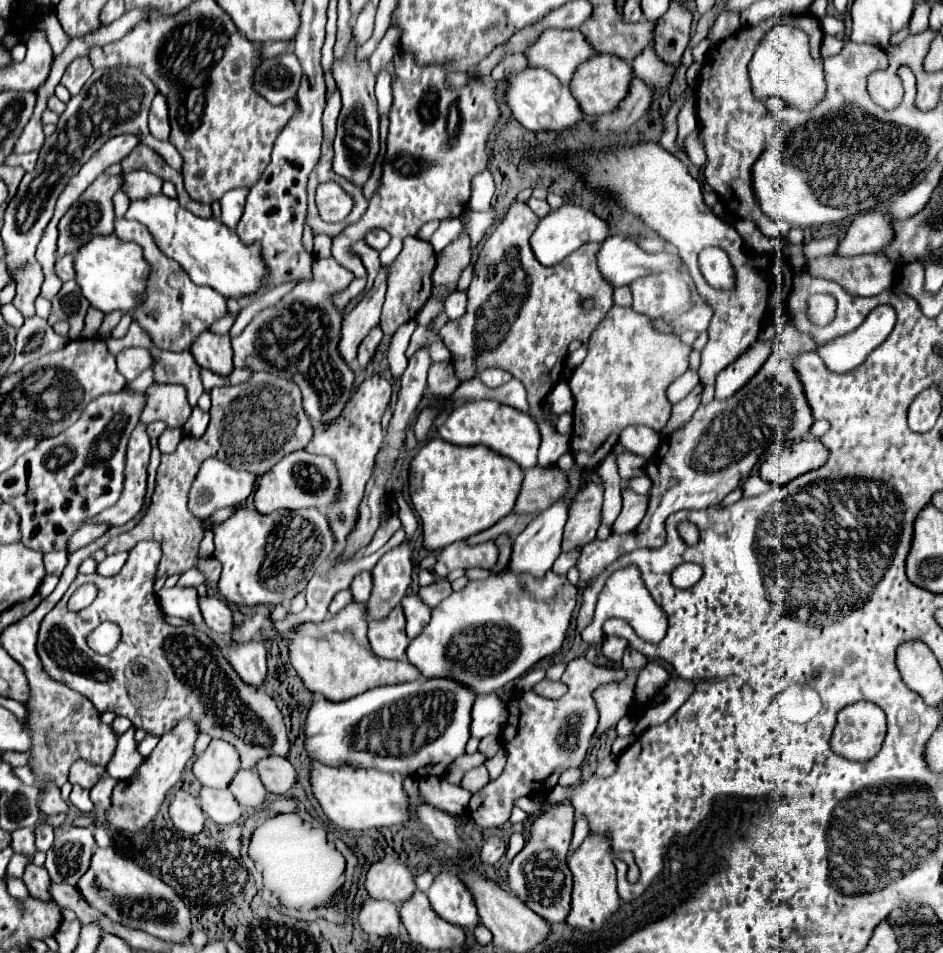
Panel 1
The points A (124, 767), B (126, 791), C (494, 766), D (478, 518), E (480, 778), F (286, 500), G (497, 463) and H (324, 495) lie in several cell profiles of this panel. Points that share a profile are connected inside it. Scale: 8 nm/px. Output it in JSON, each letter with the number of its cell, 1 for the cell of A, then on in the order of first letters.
{"A":1,"B":2,"C":3,"D":4,"E":5,"F":6,"G":4,"H":6}

